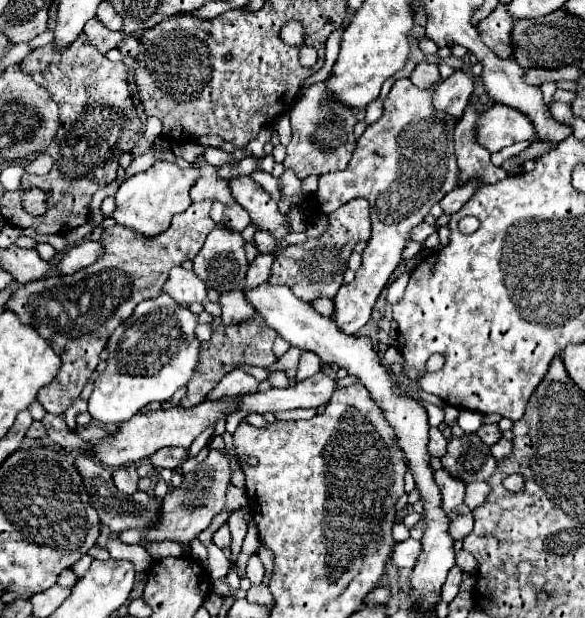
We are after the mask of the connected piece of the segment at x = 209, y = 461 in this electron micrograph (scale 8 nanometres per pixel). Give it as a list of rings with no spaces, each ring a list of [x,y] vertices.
[[[209,450],[209,456],[203,460],[203,464],[199,464],[193,472],[189,472],[179,488],[167,492],[161,508],[165,524],[161,524],[161,528],[149,528],[149,532],[145,532],[145,540],[191,542],[199,532],[203,532],[211,524],[213,516],[225,508],[225,490],[229,486],[231,486],[231,460],[221,450]]]

